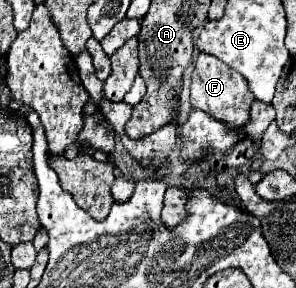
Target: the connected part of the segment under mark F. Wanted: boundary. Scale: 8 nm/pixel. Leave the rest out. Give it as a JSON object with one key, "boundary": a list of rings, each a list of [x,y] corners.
{"boundary":[[[200,54],[196,68],[192,72],[192,90],[190,90],[190,102],[192,108],[204,110],[208,114],[212,114],[212,118],[218,118],[230,126],[244,126],[250,118],[250,104],[254,100],[252,92],[248,88],[240,88],[240,84],[246,84],[246,78],[232,70],[230,66],[226,66],[224,62],[220,62],[214,56],[206,56]]]}

